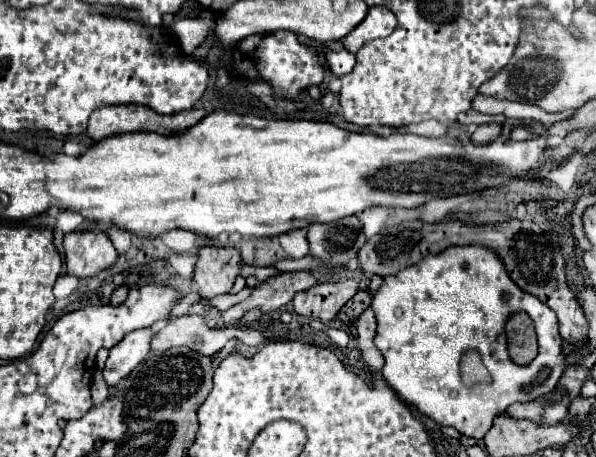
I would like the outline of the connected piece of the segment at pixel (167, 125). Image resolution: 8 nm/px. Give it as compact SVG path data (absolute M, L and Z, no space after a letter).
M125 104L125 106L103 106L97 108L91 118L89 118L89 126L87 126L87 134L93 142L99 142L103 138L115 136L115 134L123 134L123 132L157 132L157 134L179 134L185 132L187 128L195 126L201 118L205 116L205 112L201 108L191 108L191 110L183 110L171 116L161 116L157 112L153 112L147 106L139 106L139 104Z

